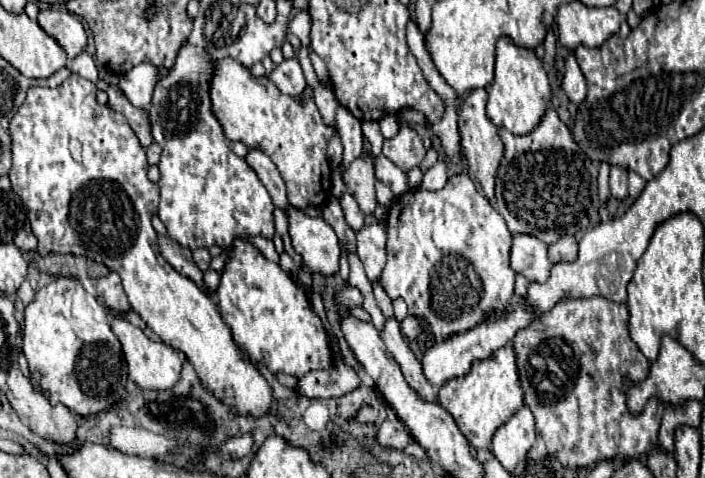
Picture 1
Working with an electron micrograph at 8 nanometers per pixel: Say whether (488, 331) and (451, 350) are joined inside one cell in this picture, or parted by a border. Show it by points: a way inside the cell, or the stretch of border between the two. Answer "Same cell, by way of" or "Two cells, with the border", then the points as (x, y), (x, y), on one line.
Same cell, by way of (469, 339)

